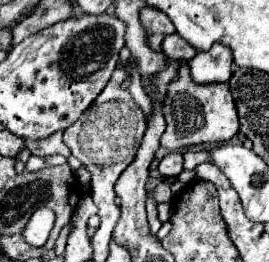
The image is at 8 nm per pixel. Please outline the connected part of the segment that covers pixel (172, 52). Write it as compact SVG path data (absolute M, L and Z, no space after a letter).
M170 34L164 38L162 52L168 60L184 60L184 62L196 56L196 50L186 40L182 40L178 34Z

